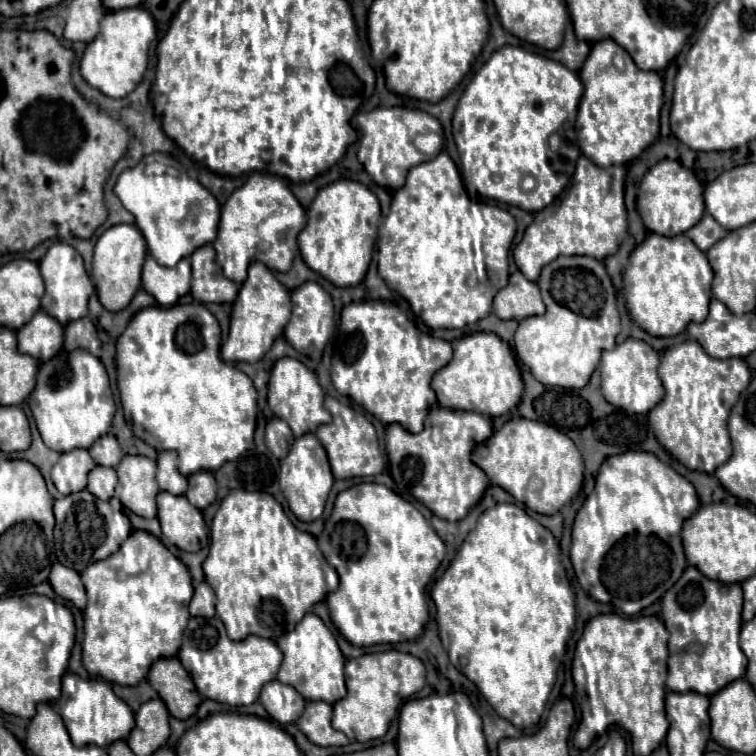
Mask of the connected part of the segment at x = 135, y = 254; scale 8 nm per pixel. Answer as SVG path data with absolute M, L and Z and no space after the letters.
M116 224L98 238L92 262L92 280L98 298L106 310L118 312L130 304L134 292L140 288L140 272L144 258L146 258L146 240L134 224Z

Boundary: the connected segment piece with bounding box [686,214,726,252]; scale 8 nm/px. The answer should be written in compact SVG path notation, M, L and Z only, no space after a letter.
M704 214L704 218L686 232L686 236L702 250L706 252L714 242L718 242L720 238L726 236L726 230L720 228L720 224L716 224L716 220L708 214Z

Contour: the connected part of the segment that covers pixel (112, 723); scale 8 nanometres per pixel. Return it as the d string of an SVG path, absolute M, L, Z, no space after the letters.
M66 672L62 680L60 698L56 704L60 716L64 718L68 734L76 746L96 744L108 748L108 744L124 740L134 728L134 714L130 706L114 694L112 686L106 680L100 678L80 678L74 672Z

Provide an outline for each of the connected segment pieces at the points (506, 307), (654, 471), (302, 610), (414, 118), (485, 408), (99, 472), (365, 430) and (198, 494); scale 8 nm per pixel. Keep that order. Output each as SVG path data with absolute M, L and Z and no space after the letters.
M514 272L510 274L508 286L494 296L492 310L498 318L522 320L528 316L538 316L546 308L540 298L540 290L536 282L526 280L522 272Z
M628 450L606 458L596 476L596 490L572 526L570 560L580 586L594 600L610 602L628 616L656 602L686 568L680 528L698 506L694 486L658 456Z
M242 488L230 490L212 520L204 576L216 594L216 614L232 640L242 640L250 634L278 640L282 634L292 632L302 616L339 585L339 576L318 550L316 538L298 530L268 492L244 492Z
M378 106L370 112L358 112L352 118L352 127L360 136L358 160L372 176L372 180L382 188L392 188L392 190L402 188L406 182L406 172L412 166L430 161L440 153L442 126L434 116L422 110L412 110L402 106L394 108Z
M474 332L454 340L452 348L454 358L432 378L432 388L440 406L452 410L472 410L496 418L510 412L520 402L524 384L508 342L492 332Z
M96 466L88 474L88 486L86 486L86 490L92 492L96 498L110 500L114 496L114 488L116 488L116 470L114 468Z
M326 396L324 406L330 410L332 422L322 424L316 430L316 436L322 442L322 446L326 448L334 478L362 478L362 476L380 474L384 470L386 462L384 462L382 452L380 452L376 430L374 430L372 422L363 413L356 410L353 410L352 417L348 419L347 416L344 416L344 406L332 396Z
M200 470L200 472L192 474L192 476L188 476L186 498L190 500L190 504L194 504L200 510L210 506L216 500L216 480L214 480L214 474L208 472L208 470Z

